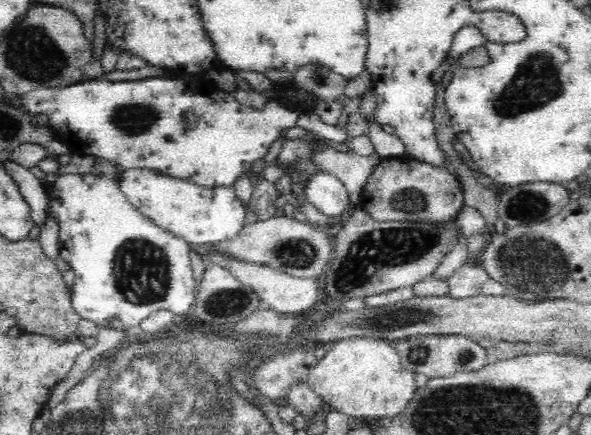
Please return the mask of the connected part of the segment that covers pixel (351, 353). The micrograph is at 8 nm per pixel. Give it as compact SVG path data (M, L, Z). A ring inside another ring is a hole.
M347 337L329 345L326 355L308 373L309 387L313 389L331 410L340 411L355 419L375 419L393 417L407 408L416 391L416 373L401 364L396 346L379 337Z

